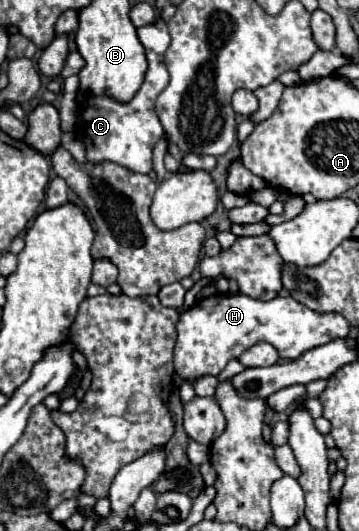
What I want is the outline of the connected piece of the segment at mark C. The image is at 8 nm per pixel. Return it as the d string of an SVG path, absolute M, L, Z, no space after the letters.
M156 20L150 26L142 26L136 32L146 50L146 58L148 58L148 70L146 70L146 78L144 78L140 90L136 92L136 96L130 102L118 102L110 96L90 94L80 112L80 122L76 126L76 134L80 136L84 148L86 148L88 162L92 162L92 164L114 162L114 164L120 164L138 174L150 174L154 144L162 138L166 138L170 144L170 136L162 128L158 114L156 114L156 98L168 86L168 80L170 80L166 64L164 64L164 52L170 46L170 34L168 34L166 22L162 22L162 20Z

